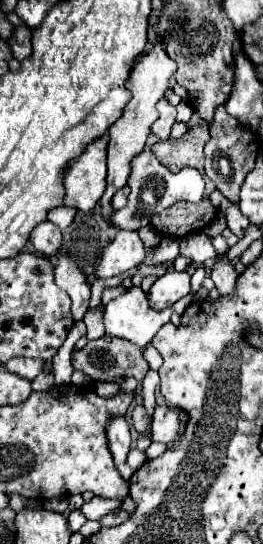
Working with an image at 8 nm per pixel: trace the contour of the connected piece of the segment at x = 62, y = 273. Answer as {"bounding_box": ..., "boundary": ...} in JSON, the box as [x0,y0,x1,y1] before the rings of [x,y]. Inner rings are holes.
{"bounding_box":[54,252,90,320],"boundary":[[[60,252],[54,274],[56,284],[72,298],[72,318],[82,320],[90,302],[90,286],[86,284],[86,276],[78,270],[78,266],[72,260],[68,260],[64,252]]]}

